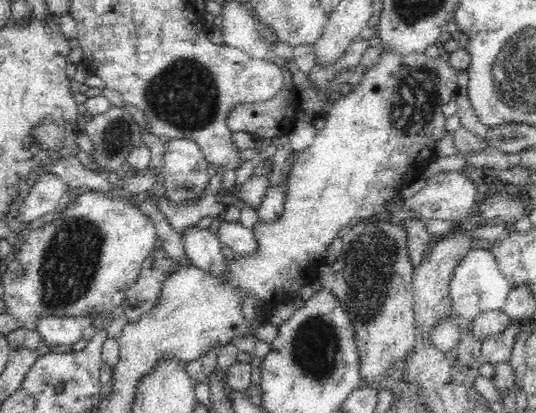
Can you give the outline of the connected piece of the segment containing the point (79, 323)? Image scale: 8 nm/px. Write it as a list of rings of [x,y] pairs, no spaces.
[[[55,316],[39,318],[38,332],[50,345],[71,346],[83,336],[83,328],[89,325],[87,318]]]

